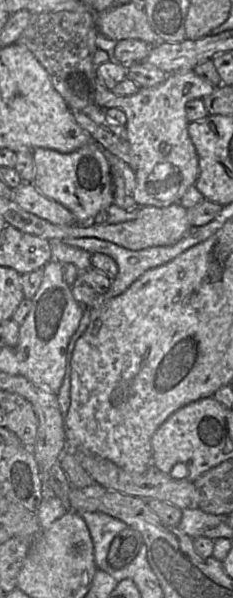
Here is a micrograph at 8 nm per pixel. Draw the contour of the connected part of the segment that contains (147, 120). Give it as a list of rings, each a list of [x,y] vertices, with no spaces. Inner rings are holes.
[[[193,70],[168,74],[161,84],[149,88],[142,87],[130,96],[117,96],[96,79],[95,104],[105,109],[119,108],[127,117],[127,138],[134,156],[137,157],[137,168],[134,171],[136,186],[131,196],[138,207],[167,207],[179,203],[186,189],[195,184],[199,175],[199,159],[188,133],[186,103],[210,95],[215,88]],[[163,163],[170,163],[176,167],[177,182],[161,186],[151,185],[149,188],[149,175],[157,165]]]

